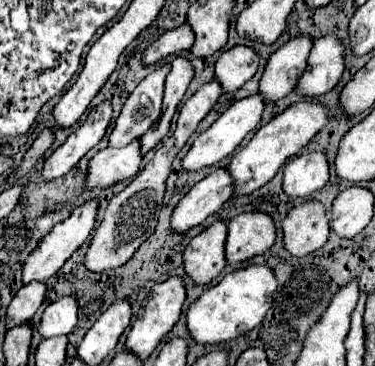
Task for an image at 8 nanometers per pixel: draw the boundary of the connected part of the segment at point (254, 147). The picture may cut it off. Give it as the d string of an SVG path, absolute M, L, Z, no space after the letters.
M299 101L293 103L291 107L287 107L283 113L279 113L277 117L273 117L267 125L263 125L253 139L239 151L233 155L231 163L227 165L229 175L233 177L233 197L243 197L243 195L251 195L253 191L261 189L265 183L269 183L275 173L281 169L281 165L293 157L299 149L303 149L313 135L323 129L327 125L329 117L329 109L319 105L319 103L307 103L307 101Z

